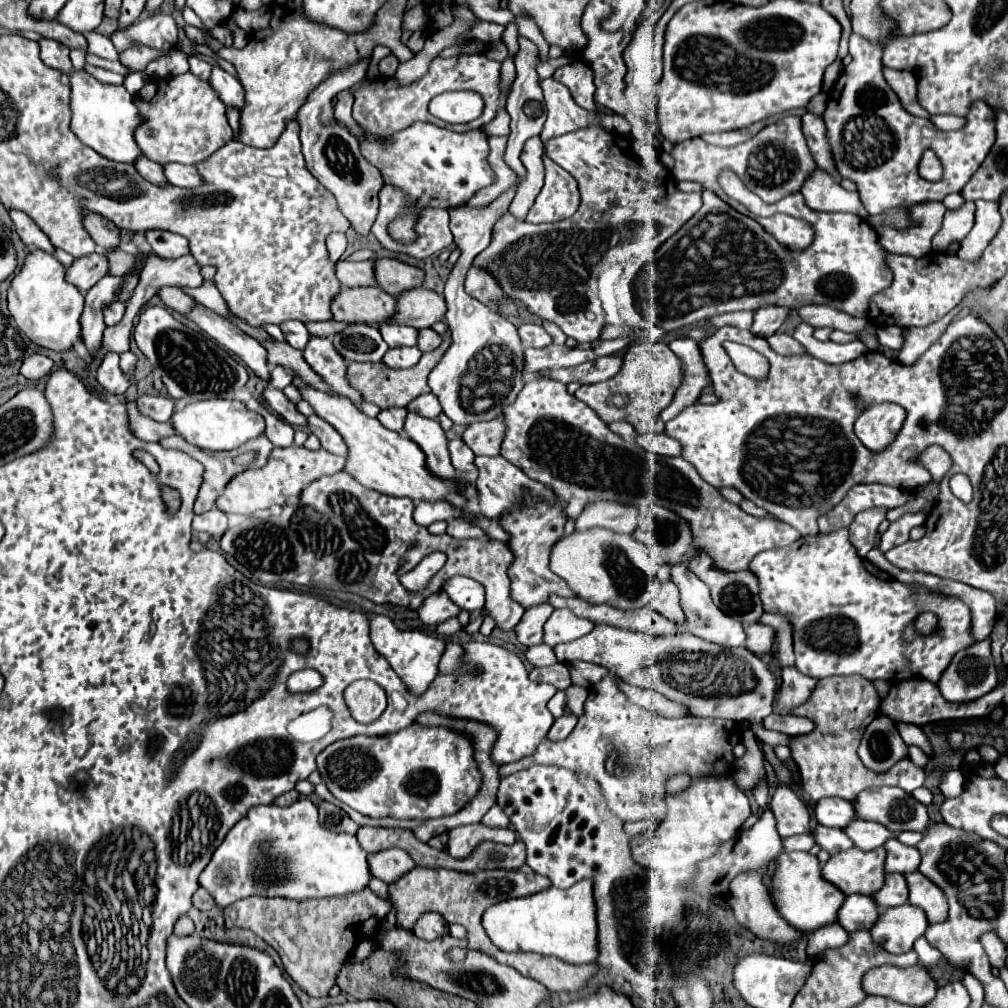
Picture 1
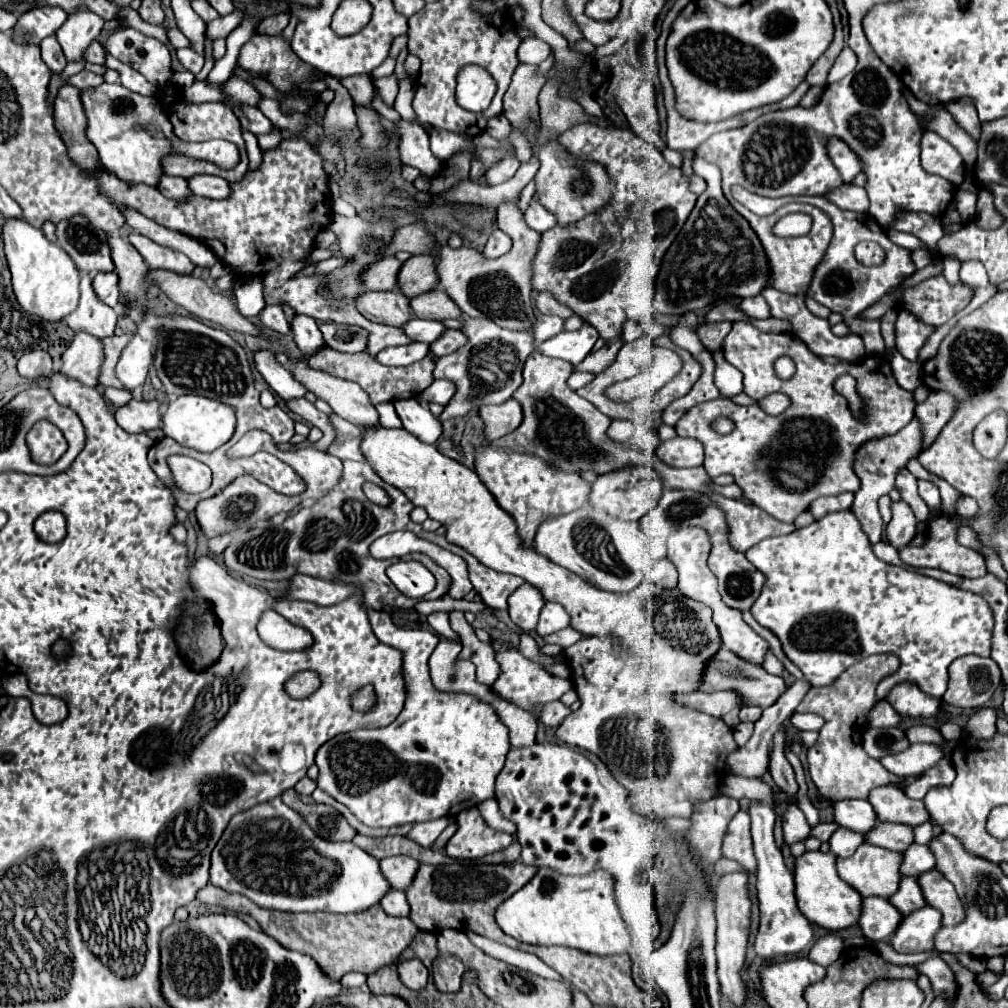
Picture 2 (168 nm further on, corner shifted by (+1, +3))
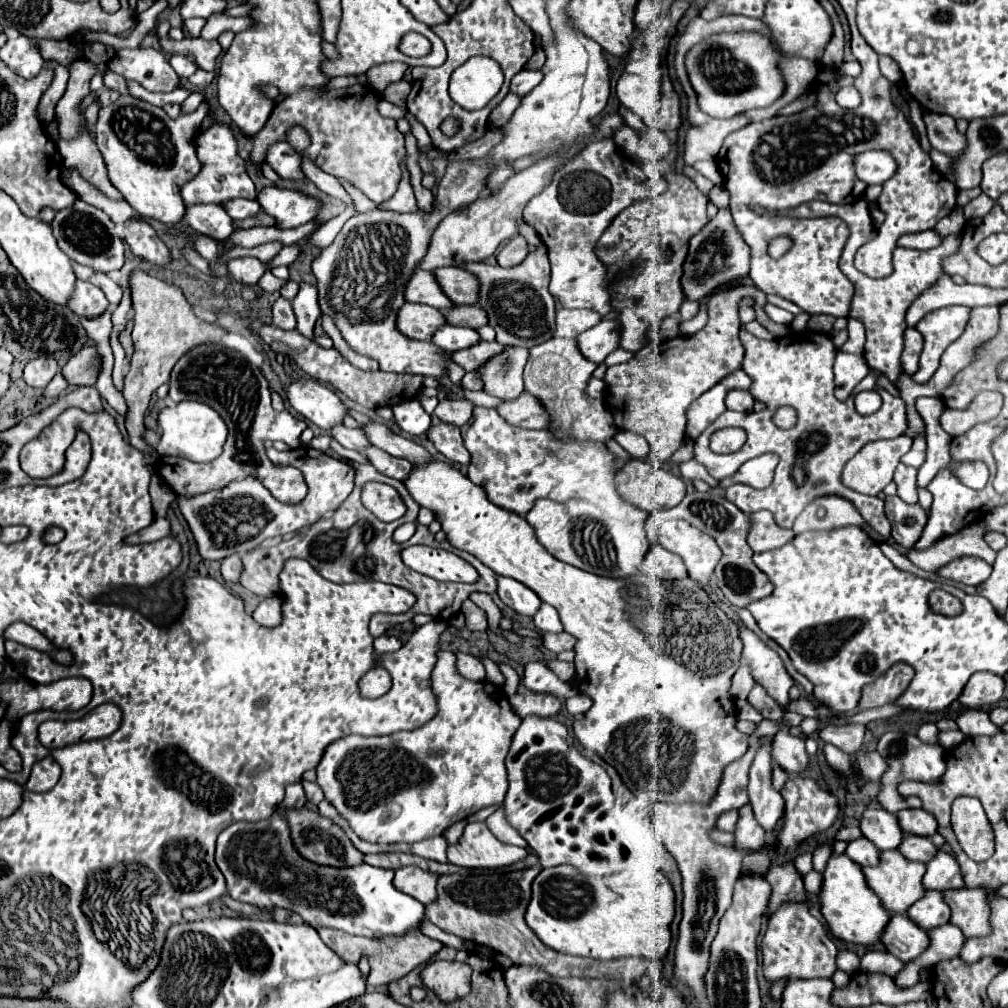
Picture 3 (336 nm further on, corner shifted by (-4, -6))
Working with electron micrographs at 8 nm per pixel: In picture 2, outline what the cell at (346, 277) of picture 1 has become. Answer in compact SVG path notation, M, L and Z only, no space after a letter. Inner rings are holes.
M383 257L373 261L365 271L361 271L359 281L365 289L373 291L393 291L397 289L397 271L401 267L401 261L395 257Z

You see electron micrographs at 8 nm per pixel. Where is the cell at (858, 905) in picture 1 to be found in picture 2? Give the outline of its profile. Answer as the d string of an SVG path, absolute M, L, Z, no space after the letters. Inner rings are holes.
M865 897L857 925L871 941L885 941L893 935L901 921L901 913L883 897Z

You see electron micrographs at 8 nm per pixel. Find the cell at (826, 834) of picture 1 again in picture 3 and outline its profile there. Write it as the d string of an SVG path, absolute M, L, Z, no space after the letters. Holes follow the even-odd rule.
M866 838L852 840L846 848L846 856L858 862L860 866L874 866L880 860L880 850Z

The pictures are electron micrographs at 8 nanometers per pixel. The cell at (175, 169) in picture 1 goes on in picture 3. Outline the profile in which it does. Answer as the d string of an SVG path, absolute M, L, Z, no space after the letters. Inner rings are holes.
M230 200L228 204L224 204L228 216L232 216L234 220L244 220L250 216L256 216L256 212L260 212L260 204L256 200Z

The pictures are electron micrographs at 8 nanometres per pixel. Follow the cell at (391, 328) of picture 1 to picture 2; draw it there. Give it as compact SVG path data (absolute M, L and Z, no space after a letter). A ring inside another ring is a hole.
M411 319L409 323L405 323L405 327L401 327L405 331L405 335L413 341L423 341L423 343L431 343L437 337L443 335L445 327L439 321L427 321L427 319Z

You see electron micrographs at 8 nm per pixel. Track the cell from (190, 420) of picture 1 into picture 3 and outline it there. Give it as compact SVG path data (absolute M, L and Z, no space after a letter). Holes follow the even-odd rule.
M182 400L174 406L162 408L158 414L158 428L162 432L162 438L156 450L162 452L162 456L180 456L192 462L212 462L214 458L218 458L228 436L226 424L218 416L218 412L202 402L192 400Z

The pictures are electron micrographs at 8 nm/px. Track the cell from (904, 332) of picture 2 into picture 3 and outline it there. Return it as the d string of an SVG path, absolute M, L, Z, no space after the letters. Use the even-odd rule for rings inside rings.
M946 306L926 314L918 322L918 330L924 336L924 350L920 356L920 370L914 374L916 382L928 382L940 366L942 352L964 332L970 320L970 308Z

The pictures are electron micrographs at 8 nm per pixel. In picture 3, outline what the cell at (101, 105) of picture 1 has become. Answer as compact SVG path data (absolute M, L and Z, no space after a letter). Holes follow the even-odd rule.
M120 96L114 104L100 110L96 122L96 144L106 160L108 178L140 216L158 220L166 226L176 226L184 218L186 206L180 188L202 168L190 138L194 126L196 118L192 118L192 114L182 114L172 120L162 108L134 96Z

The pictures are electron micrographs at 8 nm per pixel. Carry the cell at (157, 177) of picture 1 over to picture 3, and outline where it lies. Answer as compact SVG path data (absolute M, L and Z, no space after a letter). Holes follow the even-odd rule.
M216 204L188 206L184 218L188 220L188 226L214 240L226 240L234 232L234 220L226 214L222 206Z

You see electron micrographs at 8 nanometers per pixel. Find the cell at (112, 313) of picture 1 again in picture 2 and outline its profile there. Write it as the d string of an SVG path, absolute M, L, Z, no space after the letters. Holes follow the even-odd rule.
M95 273L93 277L93 289L97 293L97 297L107 303L109 307L117 307L117 299L119 299L119 287L117 287L117 273Z

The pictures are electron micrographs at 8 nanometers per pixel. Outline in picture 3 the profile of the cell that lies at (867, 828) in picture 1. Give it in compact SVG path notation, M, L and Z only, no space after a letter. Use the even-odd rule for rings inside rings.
M906 836L904 842L900 844L898 848L908 860L916 860L916 862L930 862L934 858L934 854L938 852L938 848L932 844L930 838L924 838L924 836Z

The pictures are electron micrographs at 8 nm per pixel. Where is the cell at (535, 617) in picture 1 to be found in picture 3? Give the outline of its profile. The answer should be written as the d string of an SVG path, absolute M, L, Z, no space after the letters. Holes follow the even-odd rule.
M496 576L496 580L498 580L498 594L506 606L524 616L536 614L538 606L542 604L536 592L530 592L530 588L526 588L522 582L510 580L506 576Z

